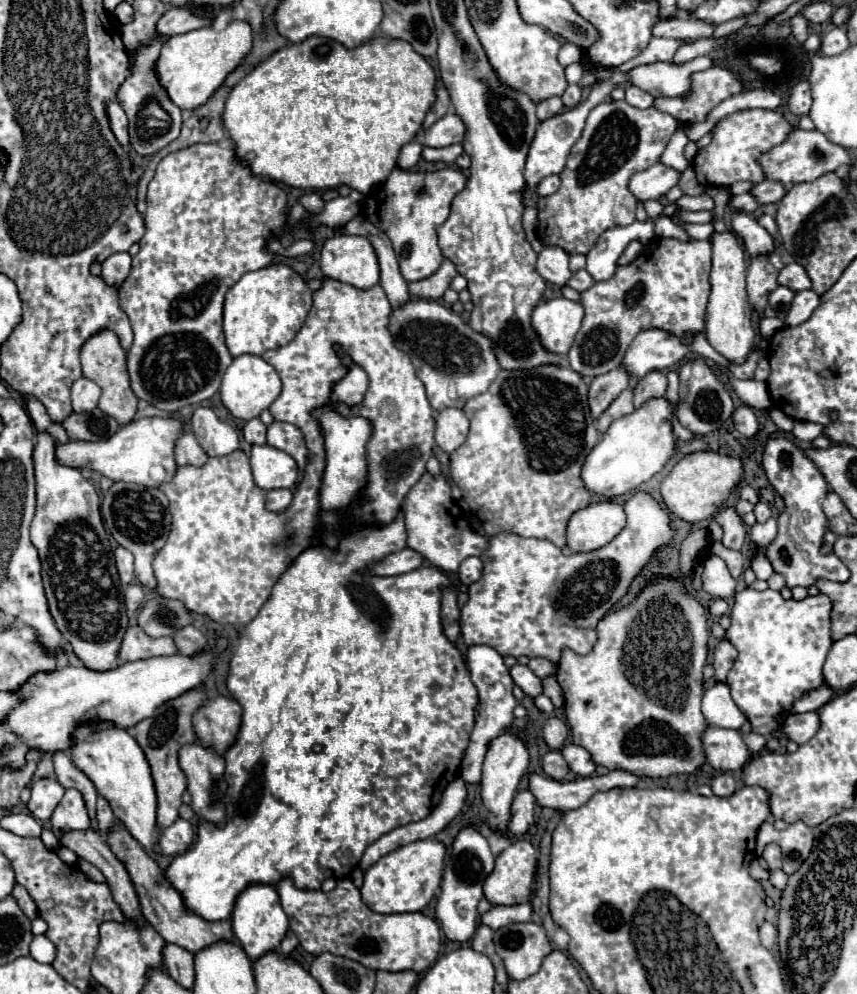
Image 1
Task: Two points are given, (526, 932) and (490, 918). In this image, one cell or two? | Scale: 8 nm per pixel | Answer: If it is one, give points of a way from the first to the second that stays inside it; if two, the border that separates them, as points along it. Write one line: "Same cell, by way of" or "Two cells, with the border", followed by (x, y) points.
Two cells, with the border (494, 930), (501, 929), (501, 927), (506, 927), (511, 923), (529, 922), (534, 920)

